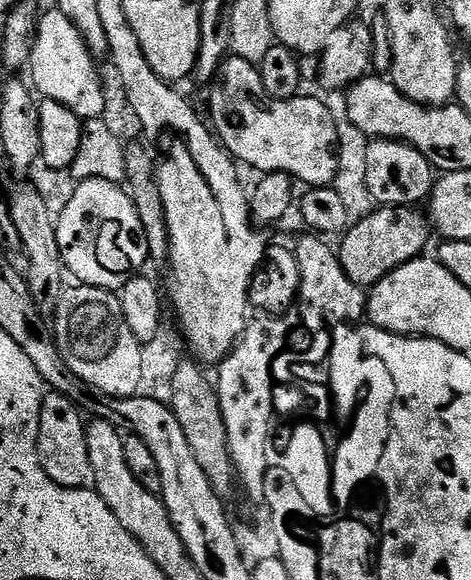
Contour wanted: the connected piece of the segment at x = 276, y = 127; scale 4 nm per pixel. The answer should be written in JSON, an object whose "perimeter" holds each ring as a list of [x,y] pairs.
{"perimeter":[[[236,56],[226,57],[212,83],[211,126],[222,146],[238,163],[261,170],[262,175],[287,173],[305,186],[332,187],[339,172],[338,119],[317,98],[277,99],[267,92],[260,69]]]}

